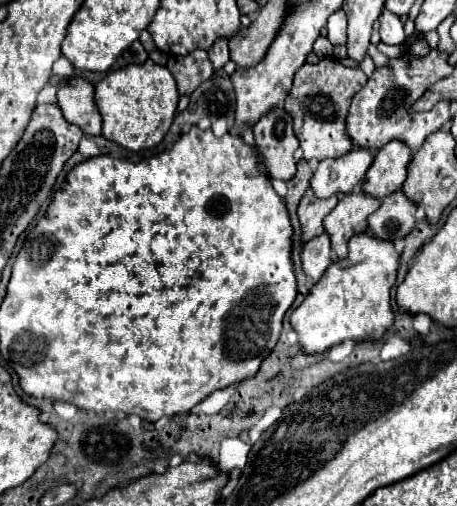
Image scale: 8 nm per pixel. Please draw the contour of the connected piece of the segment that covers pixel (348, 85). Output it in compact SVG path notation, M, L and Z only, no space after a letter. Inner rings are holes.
M320 59L320 63L304 63L294 77L290 95L286 97L286 111L294 117L294 131L304 151L304 159L328 159L346 155L354 145L346 131L346 115L352 97L366 85L368 77L360 67L344 67L338 59Z

